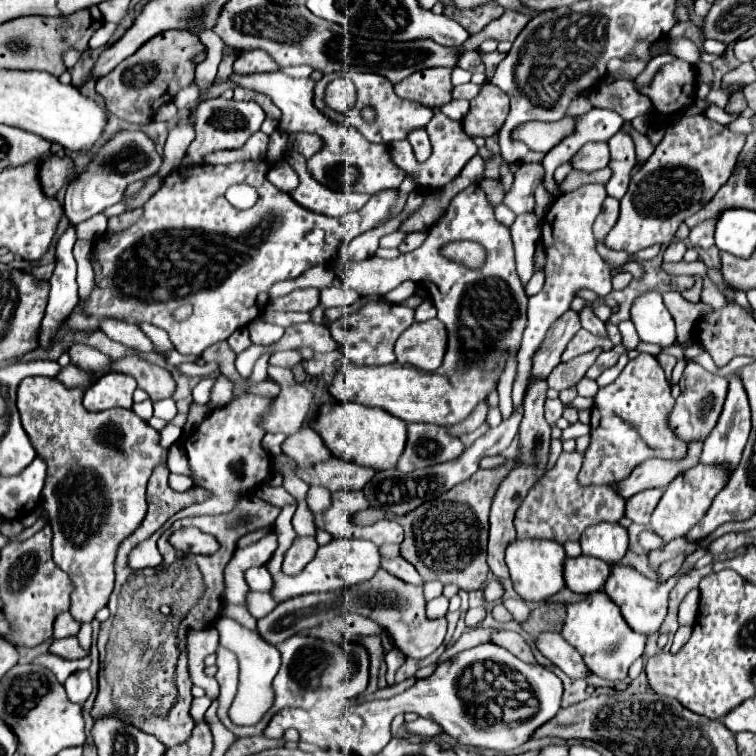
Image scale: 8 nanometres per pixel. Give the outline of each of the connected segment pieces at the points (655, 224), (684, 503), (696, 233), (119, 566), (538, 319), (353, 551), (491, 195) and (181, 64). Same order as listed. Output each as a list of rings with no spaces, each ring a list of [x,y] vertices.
[[[704,114],[672,120],[650,160],[632,176],[630,188],[620,200],[620,218],[606,236],[606,246],[632,254],[652,244],[668,246],[678,226],[708,204],[730,178],[744,140],[744,134],[734,134]]]
[[[716,464],[706,466],[694,466],[690,470],[686,470],[684,474],[676,476],[672,480],[672,484],[666,488],[662,500],[658,502],[650,526],[654,528],[654,532],[658,532],[666,542],[670,542],[676,536],[684,536],[688,532],[688,528],[692,528],[696,522],[700,522],[700,518],[708,512],[708,508],[712,506],[712,500],[716,498],[716,494],[720,492],[720,488],[724,488],[724,484],[728,482],[732,472],[728,472],[728,468],[716,468]]]
[[[708,220],[708,222],[702,222],[696,228],[692,228],[692,232],[688,236],[688,242],[694,248],[710,248],[710,246],[714,246],[714,224],[716,224],[714,220]]]
[[[158,466],[156,468],[156,472],[152,472],[152,476],[150,476],[150,482],[148,482],[148,490],[146,490],[146,502],[148,502],[148,514],[146,514],[146,518],[144,518],[144,522],[140,524],[140,528],[136,530],[136,532],[132,532],[128,538],[120,544],[120,550],[118,550],[118,556],[116,556],[115,562],[115,583],[114,583],[114,592],[112,592],[112,596],[110,596],[110,602],[108,602],[108,608],[110,608],[110,618],[106,620],[106,622],[102,622],[100,625],[100,630],[98,634],[98,651],[99,651],[99,660],[100,660],[100,669],[104,668],[104,660],[106,658],[106,644],[108,642],[110,630],[112,627],[112,621],[114,615],[117,611],[118,598],[122,588],[122,584],[126,582],[126,578],[130,576],[133,571],[132,568],[128,567],[127,555],[132,551],[132,549],[139,544],[142,540],[149,538],[158,530],[158,528],[162,528],[162,524],[170,518],[170,516],[174,516],[176,512],[180,512],[182,508],[186,508],[186,506],[190,506],[190,504],[194,504],[194,502],[202,502],[208,494],[206,494],[206,490],[202,490],[202,488],[192,488],[192,490],[186,490],[186,492],[174,492],[166,482],[168,482],[168,468],[166,466]]]
[[[584,184],[580,188],[576,188],[574,192],[566,192],[562,196],[558,196],[558,200],[554,200],[546,212],[546,216],[542,218],[542,246],[546,250],[546,282],[544,288],[536,294],[530,296],[528,302],[528,326],[524,330],[524,340],[522,346],[518,350],[518,368],[516,368],[516,378],[514,378],[514,388],[512,388],[512,402],[514,402],[514,410],[520,408],[524,394],[526,394],[526,386],[528,386],[528,368],[532,368],[532,352],[536,352],[536,348],[540,348],[540,344],[544,342],[544,336],[548,332],[548,328],[570,308],[572,300],[576,298],[576,294],[584,288],[594,290],[598,296],[606,296],[612,290],[610,284],[610,266],[600,258],[600,254],[596,252],[596,240],[592,236],[592,224],[596,220],[596,216],[600,214],[602,202],[606,198],[606,188],[604,184]]]
[[[284,506],[280,512],[274,526],[278,528],[278,550],[274,552],[274,556],[270,558],[270,562],[266,564],[266,568],[270,570],[272,578],[274,578],[274,598],[278,602],[284,602],[288,598],[300,596],[300,594],[310,594],[310,592],[328,592],[328,590],[338,590],[338,588],[350,588],[354,584],[360,584],[364,580],[370,580],[374,576],[374,572],[380,570],[380,550],[376,544],[368,542],[368,540],[346,540],[346,538],[332,538],[328,544],[320,546],[316,556],[308,562],[308,566],[298,574],[298,576],[286,576],[280,570],[282,564],[282,556],[288,550],[288,546],[292,544],[292,537],[296,537],[296,533],[292,526],[292,514],[294,514],[296,506]]]
[[[484,178],[484,180],[480,182],[480,188],[484,190],[486,200],[488,200],[488,204],[490,204],[492,208],[496,208],[496,206],[502,202],[504,190],[502,190],[502,186],[500,186],[498,180],[486,180],[486,178]]]
[[[162,32],[160,36],[148,40],[144,48],[138,48],[116,70],[98,78],[96,92],[104,98],[106,108],[114,116],[138,126],[146,126],[154,120],[156,112],[164,104],[172,102],[182,88],[190,86],[196,70],[194,58],[198,54],[206,54],[206,46],[200,42],[198,36],[192,36],[192,32]]]

